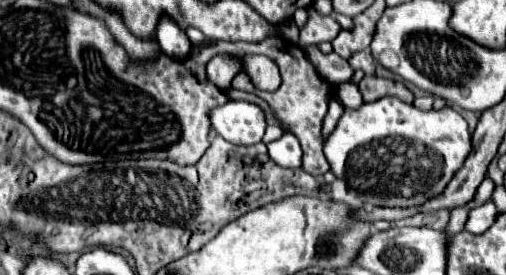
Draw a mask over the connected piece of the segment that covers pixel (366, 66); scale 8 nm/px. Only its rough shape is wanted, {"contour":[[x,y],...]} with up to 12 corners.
{"contour":[[369,49],[349,59],[353,69],[375,75],[375,61]]}

